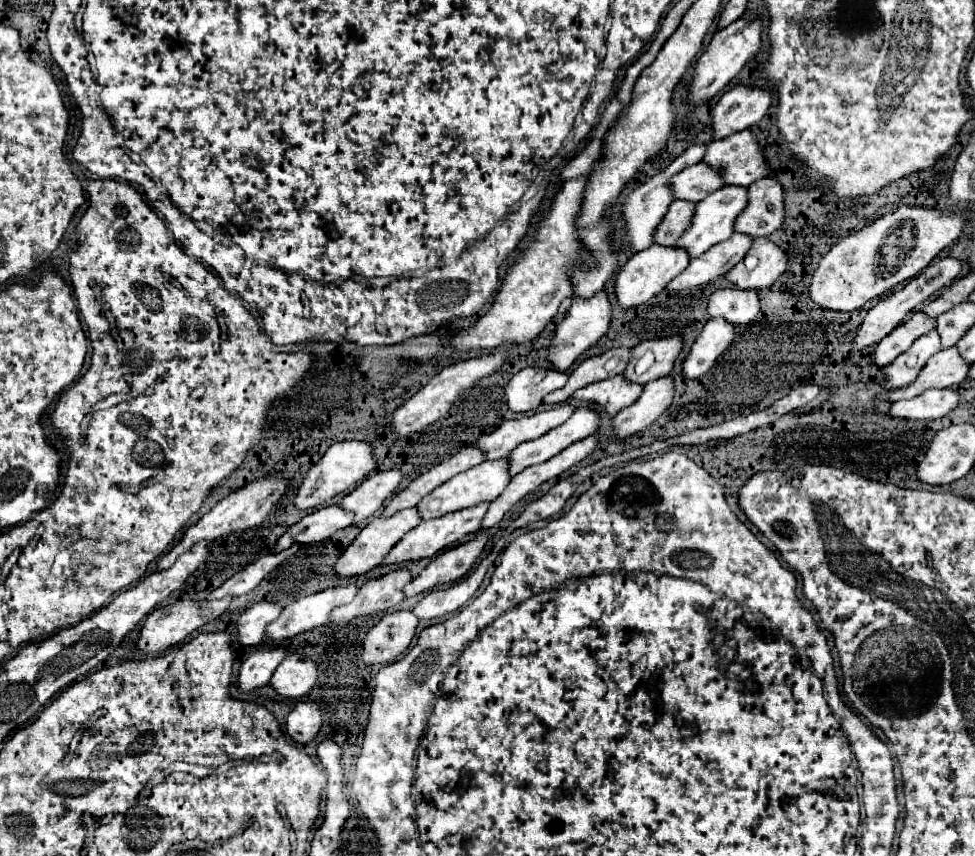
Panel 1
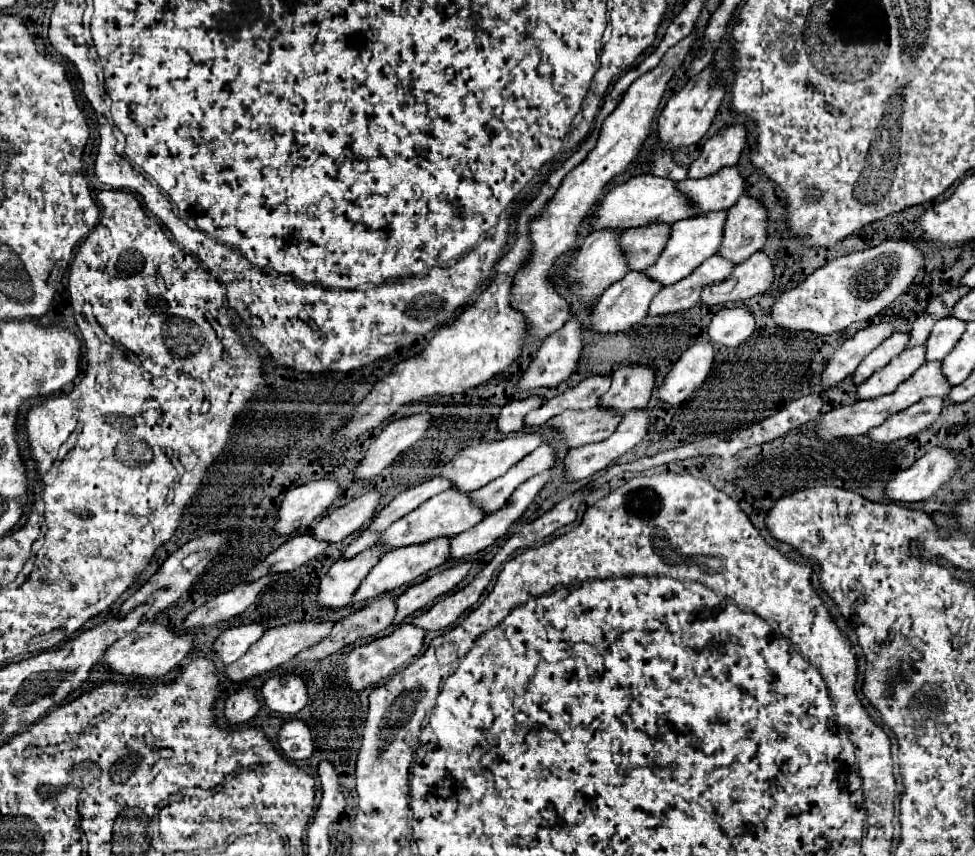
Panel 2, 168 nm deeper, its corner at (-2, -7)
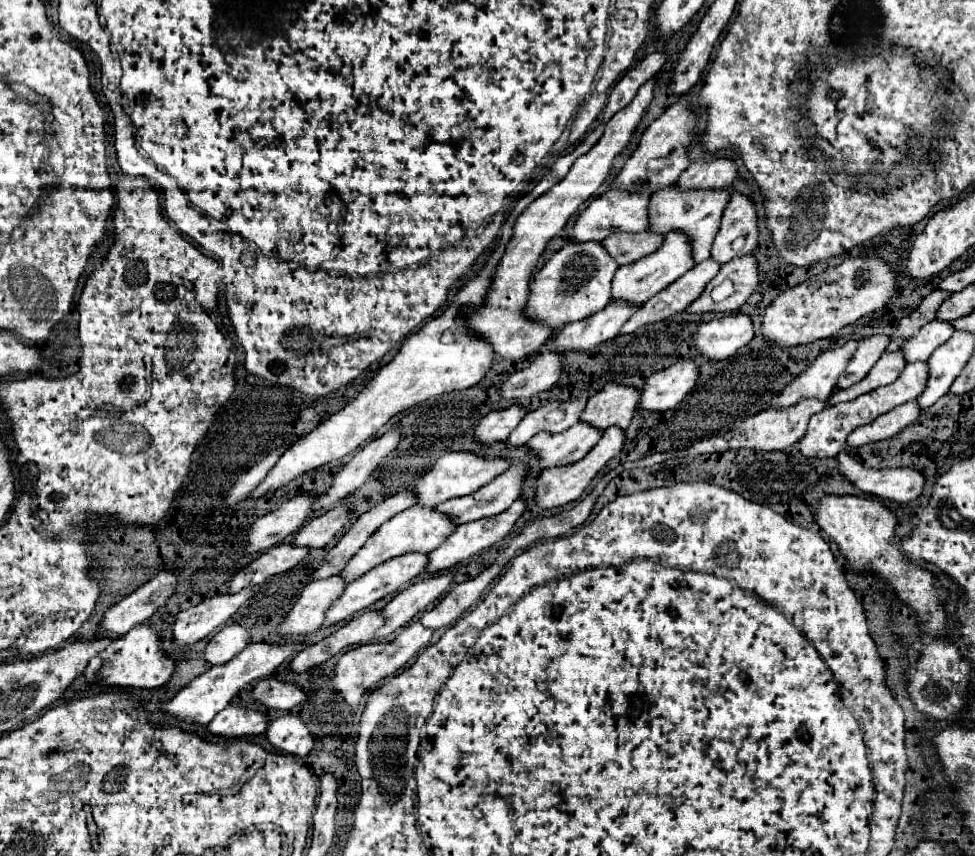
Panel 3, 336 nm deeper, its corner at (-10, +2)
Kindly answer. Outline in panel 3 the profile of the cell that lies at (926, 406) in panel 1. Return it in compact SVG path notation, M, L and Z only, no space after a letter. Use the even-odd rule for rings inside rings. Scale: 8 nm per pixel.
M907 401L895 409L891 409L889 413L883 413L881 417L877 417L873 423L855 429L849 437L847 437L847 447L855 449L861 447L865 443L873 443L873 441L883 441L889 439L897 433L901 433L905 427L913 425L921 415L921 407L917 401Z

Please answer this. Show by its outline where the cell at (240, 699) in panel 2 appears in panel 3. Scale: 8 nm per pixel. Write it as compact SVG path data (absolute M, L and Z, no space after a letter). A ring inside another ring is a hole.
M229 703L209 723L209 733L223 735L229 739L259 735L265 729L267 729L267 717L261 711L249 709L245 705L235 705L235 703Z

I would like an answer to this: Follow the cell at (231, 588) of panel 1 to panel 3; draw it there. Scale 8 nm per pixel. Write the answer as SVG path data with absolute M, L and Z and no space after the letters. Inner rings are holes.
M245 587L239 593L215 595L203 599L199 605L181 611L173 627L173 637L177 645L191 645L199 639L209 637L213 631L225 625L227 619L233 613L237 613L237 609L251 597L253 597L253 587Z

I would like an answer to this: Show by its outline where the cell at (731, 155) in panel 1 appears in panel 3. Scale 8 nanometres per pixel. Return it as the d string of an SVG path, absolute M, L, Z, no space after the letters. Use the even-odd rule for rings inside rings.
M675 183L671 187L663 187L663 191L651 197L651 231L665 235L671 229L685 231L693 241L695 263L701 263L711 253L711 243L719 229L719 219L723 215L723 207L727 207L727 199L731 199L731 191L679 191Z

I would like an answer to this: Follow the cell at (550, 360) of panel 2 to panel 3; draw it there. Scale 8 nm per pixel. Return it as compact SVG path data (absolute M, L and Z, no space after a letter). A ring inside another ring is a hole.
M547 343L537 353L533 363L521 371L515 371L503 385L501 393L505 399L527 399L539 391L551 389L563 373L565 355L547 351Z

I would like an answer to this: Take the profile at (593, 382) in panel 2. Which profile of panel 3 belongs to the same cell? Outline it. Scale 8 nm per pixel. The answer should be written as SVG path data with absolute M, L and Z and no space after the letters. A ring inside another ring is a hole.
M585 397L571 401L551 401L535 411L529 411L525 419L517 425L517 429L507 437L507 441L519 447L525 445L539 431L549 431L549 433L565 431L581 419L585 403L587 403Z

